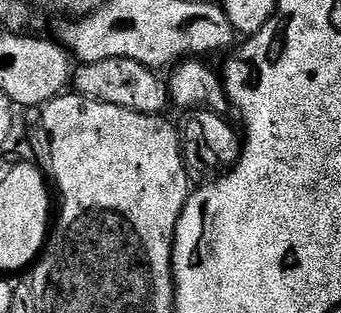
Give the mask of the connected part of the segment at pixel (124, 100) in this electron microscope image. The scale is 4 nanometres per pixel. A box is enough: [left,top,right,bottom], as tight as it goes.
[71,58,171,116]

